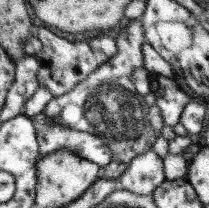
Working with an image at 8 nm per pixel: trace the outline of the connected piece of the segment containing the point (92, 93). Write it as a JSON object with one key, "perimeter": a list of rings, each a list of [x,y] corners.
{"perimeter":[[[130,19],[123,23],[118,29],[118,36],[115,39],[115,54],[97,70],[88,73],[79,84],[76,84],[69,92],[61,96],[53,97],[44,107],[44,119],[48,123],[56,123],[60,127],[66,129],[78,130],[80,132],[87,132],[96,135],[108,148],[112,157],[108,165],[101,168],[99,178],[110,180],[110,178],[117,178],[120,173],[124,172],[127,163],[130,160],[151,148],[157,135],[150,126],[147,115],[149,114],[149,106],[143,100],[137,91],[134,89],[130,74],[136,68],[143,65],[143,57],[141,54],[141,47],[144,44],[144,32],[141,26],[140,19]]]}

